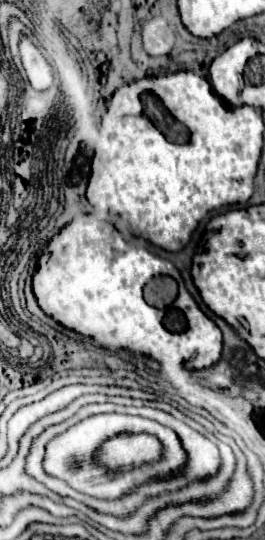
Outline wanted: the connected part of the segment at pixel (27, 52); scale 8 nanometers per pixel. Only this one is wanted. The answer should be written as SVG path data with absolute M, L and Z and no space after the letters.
M22 34L18 40L18 52L20 52L22 66L26 70L26 76L32 84L32 88L38 92L48 90L54 84L54 72L52 72L50 62L44 58L42 50L34 44L34 40L30 36Z

